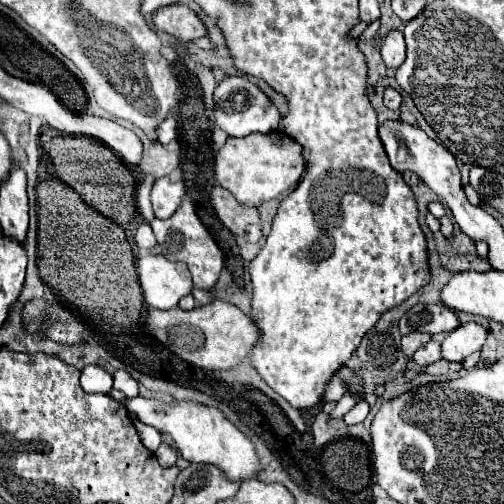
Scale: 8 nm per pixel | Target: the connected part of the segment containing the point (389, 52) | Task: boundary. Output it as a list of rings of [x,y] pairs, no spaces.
[[[392,29],[384,43],[382,43],[382,59],[388,67],[400,67],[400,63],[404,63],[404,57],[406,57],[406,43],[404,43],[404,35],[400,29]]]

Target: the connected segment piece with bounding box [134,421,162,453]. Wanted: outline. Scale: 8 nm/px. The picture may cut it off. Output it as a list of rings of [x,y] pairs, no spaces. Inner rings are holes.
[[[134,421],[136,423],[136,429],[138,429],[138,435],[140,435],[140,439],[142,439],[142,443],[144,443],[144,447],[146,449],[150,449],[152,453],[158,449],[158,445],[160,445],[160,441],[162,441],[162,433],[158,431],[158,429],[154,429],[154,427],[148,427],[148,425],[142,425],[140,421]]]

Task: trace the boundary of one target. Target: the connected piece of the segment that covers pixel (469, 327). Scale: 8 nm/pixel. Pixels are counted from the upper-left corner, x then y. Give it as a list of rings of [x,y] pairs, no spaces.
[[[464,323],[460,329],[454,329],[442,341],[442,359],[462,361],[474,351],[480,351],[486,341],[488,331],[478,323]]]

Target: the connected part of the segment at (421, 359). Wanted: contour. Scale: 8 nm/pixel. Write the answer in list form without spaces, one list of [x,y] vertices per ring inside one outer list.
[[[428,341],[426,345],[422,345],[414,355],[412,355],[412,361],[420,367],[426,367],[434,361],[440,359],[440,343],[438,341]]]

